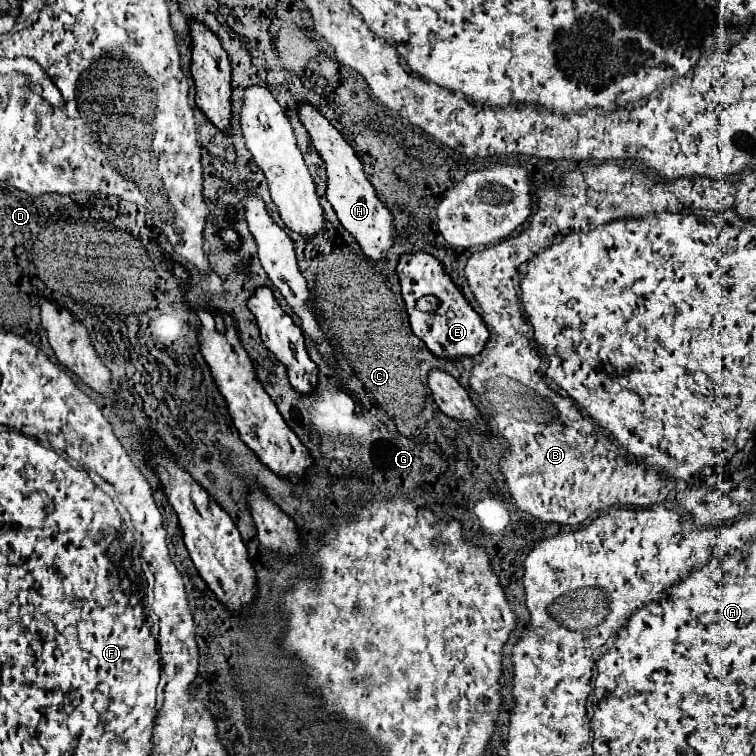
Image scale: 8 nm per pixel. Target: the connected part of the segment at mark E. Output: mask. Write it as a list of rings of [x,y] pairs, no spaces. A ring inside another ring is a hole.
[[[407,253],[399,259],[397,275],[401,279],[401,291],[407,305],[411,329],[435,357],[461,359],[461,357],[475,357],[483,351],[489,339],[489,331],[483,319],[479,317],[479,313],[473,311],[473,307],[467,303],[467,299],[461,295],[461,291],[455,287],[455,283],[435,257],[427,253]],[[425,295],[435,295],[439,299],[441,305],[437,311],[417,309],[417,301]]]

